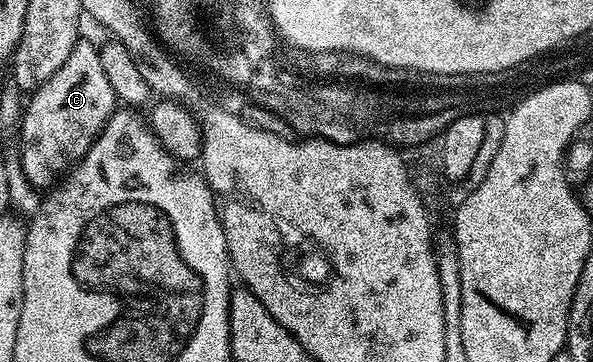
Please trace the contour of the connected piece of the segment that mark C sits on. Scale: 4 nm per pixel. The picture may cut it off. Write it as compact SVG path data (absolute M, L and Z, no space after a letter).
M85 38L78 39L76 46L67 54L67 62L43 82L37 91L28 97L24 116L19 127L21 148L19 148L23 174L37 190L49 190L58 183L62 174L68 173L85 157L87 150L97 141L97 136L118 107L115 90L107 80L107 73L100 61L100 47Z

